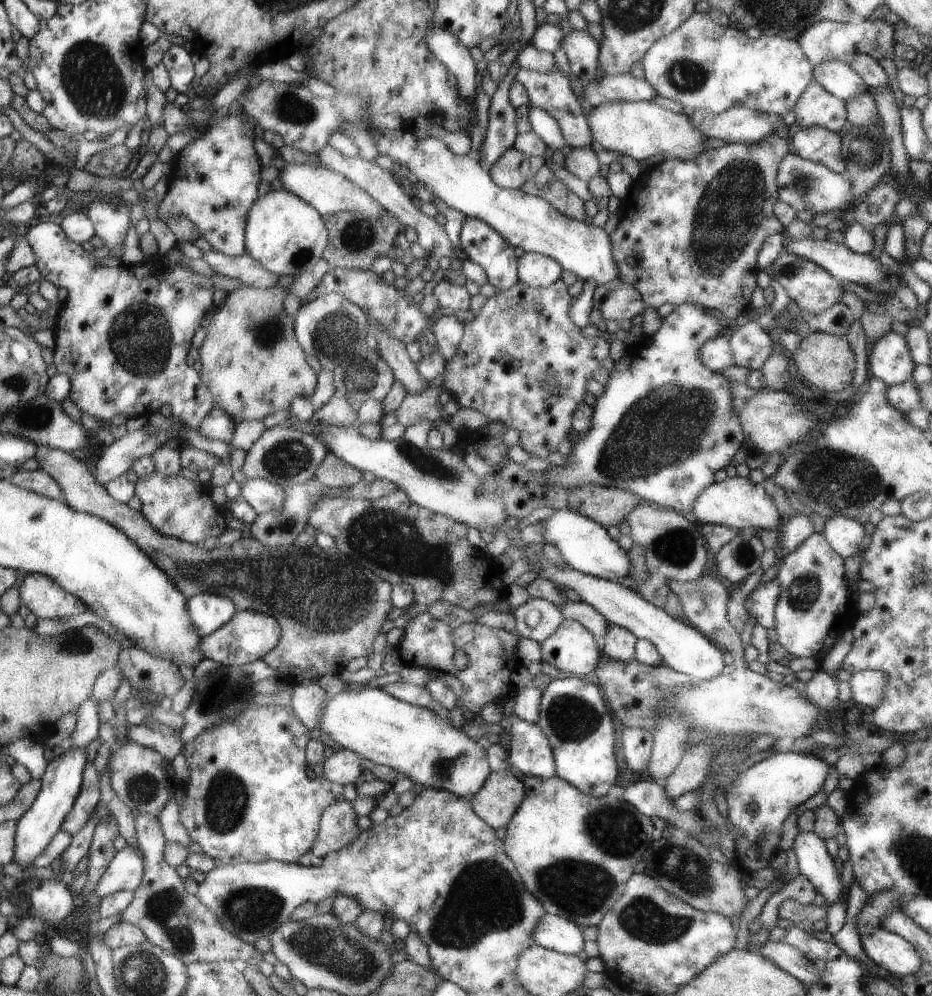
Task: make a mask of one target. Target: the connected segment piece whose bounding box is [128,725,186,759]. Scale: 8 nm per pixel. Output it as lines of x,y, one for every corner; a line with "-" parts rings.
132,725
132,730
128,730
128,740
145,748
152,748
156,752
160,752
162,756
168,756
170,759
182,754
182,748
186,744
186,740
176,736
176,734
166,736
142,725

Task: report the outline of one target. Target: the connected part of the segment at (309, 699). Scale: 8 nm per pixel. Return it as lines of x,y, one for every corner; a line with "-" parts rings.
310,681
305,685
295,683
290,707
302,720
302,724
312,731
320,722
326,698
328,698
326,692
315,682

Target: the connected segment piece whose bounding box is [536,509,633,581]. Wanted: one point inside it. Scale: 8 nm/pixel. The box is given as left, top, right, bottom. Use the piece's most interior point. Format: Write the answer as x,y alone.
585,545

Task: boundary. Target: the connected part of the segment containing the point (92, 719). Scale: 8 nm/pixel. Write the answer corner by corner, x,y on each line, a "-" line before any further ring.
90,699
83,703
75,713
78,722
76,729
67,740
62,749
72,746
72,748
87,748
87,746
98,737
100,718
98,715
99,704
96,700

